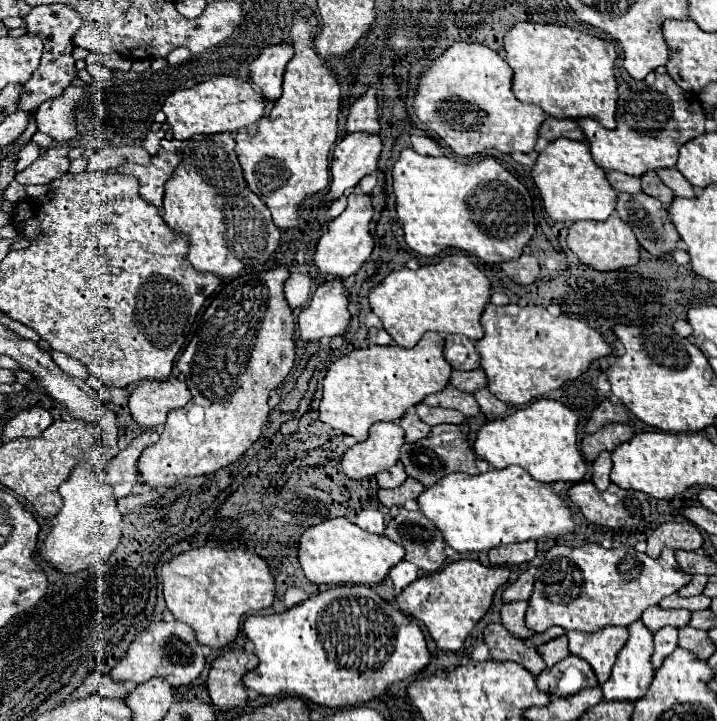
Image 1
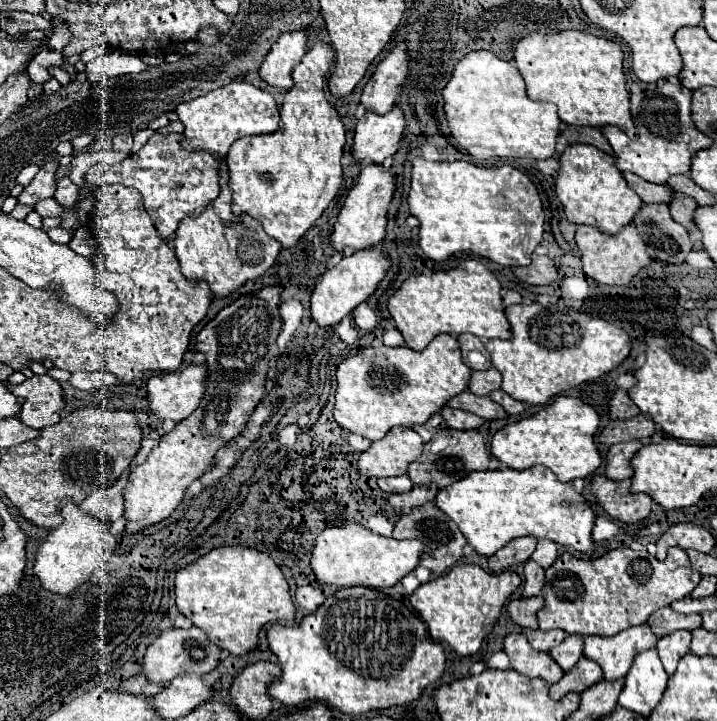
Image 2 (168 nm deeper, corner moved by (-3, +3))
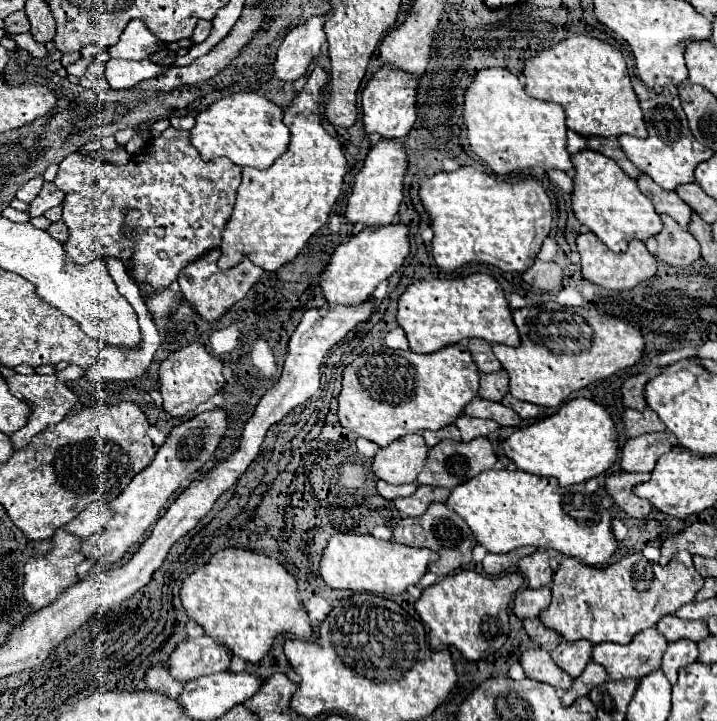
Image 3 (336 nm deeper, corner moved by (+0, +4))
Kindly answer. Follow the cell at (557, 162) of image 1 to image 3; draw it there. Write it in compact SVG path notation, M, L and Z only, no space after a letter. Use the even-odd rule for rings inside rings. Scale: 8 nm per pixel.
M582 150L572 156L572 162L576 170L572 210L576 218L586 224L612 252L626 252L632 240L646 242L662 230L662 218L656 214L652 202L614 160L594 150Z

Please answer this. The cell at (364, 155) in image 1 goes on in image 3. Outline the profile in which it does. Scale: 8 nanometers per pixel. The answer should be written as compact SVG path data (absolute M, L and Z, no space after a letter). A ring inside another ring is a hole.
M384 64L366 84L362 92L362 112L364 128L370 136L384 136L400 140L404 138L416 122L416 94L418 94L418 76L412 76L394 64Z

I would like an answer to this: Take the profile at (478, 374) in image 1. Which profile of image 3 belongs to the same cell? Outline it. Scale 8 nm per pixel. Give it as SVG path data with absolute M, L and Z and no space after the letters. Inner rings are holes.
M506 370L480 376L480 398L492 400L492 402L502 402L502 398L508 392L510 392L510 388L508 388L508 372Z

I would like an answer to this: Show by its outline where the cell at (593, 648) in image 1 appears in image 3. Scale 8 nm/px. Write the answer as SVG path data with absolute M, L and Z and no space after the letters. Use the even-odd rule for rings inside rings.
M648 628L640 632L632 644L596 644L592 660L606 668L610 680L640 680L660 670L666 648L668 640L664 640L656 628Z

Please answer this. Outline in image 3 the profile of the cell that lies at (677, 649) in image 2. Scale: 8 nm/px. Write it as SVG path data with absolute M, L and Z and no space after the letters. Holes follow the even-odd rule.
M678 640L676 644L668 646L668 652L664 654L662 660L662 672L666 674L670 684L676 684L678 680L678 672L682 668L686 668L688 664L698 660L698 646L696 642L690 640Z

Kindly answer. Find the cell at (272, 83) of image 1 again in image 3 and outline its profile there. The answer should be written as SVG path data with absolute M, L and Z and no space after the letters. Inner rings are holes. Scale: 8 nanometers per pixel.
M326 16L310 18L306 24L296 26L284 38L276 54L276 76L280 80L298 80L306 74L310 62L320 54L326 34L324 34Z

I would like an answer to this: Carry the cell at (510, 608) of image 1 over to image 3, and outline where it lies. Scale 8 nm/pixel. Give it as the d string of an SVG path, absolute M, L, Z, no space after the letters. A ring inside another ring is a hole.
M548 586L542 588L524 588L522 592L516 594L516 602L514 602L514 614L518 618L538 618L538 614L550 604L552 600L552 592Z

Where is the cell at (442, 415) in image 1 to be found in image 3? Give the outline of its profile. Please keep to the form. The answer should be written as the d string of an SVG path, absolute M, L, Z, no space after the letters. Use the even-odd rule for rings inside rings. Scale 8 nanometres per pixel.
M460 416L460 420L456 420L456 426L462 432L464 442L472 442L474 438L488 436L500 428L498 422L482 420L482 418L470 418L470 416Z

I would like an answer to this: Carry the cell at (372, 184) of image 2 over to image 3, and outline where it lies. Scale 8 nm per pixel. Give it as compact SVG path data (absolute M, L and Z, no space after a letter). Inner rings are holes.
M380 138L378 142L374 142L374 146L370 148L366 156L364 168L356 176L352 196L346 208L346 218L354 220L354 224L372 226L372 228L390 224L394 216L398 214L398 208L404 200L406 170L408 170L408 158L406 158L406 148L402 142L396 142L390 138Z

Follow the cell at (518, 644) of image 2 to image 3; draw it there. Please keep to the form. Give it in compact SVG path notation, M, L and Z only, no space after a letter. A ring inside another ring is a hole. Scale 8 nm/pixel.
M526 650L520 656L520 664L528 678L550 684L558 692L566 692L574 684L574 678L570 678L562 668L558 668L546 650Z

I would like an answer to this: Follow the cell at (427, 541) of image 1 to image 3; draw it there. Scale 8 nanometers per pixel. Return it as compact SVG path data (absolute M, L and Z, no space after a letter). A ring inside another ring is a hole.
M430 504L426 514L420 518L402 518L394 528L394 540L404 546L418 546L418 548L430 548L440 554L438 562L430 564L430 572L438 576L448 576L454 570L470 564L472 560L472 548L478 544L470 526L446 504Z

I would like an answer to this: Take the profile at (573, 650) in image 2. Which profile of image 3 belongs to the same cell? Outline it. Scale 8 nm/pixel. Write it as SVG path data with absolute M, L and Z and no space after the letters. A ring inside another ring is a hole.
M576 640L576 642L562 642L554 652L552 660L568 672L572 678L578 678L586 664L592 660L592 644L588 640Z

